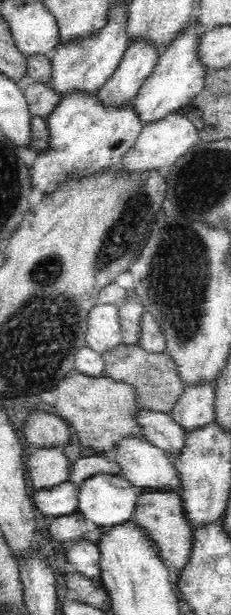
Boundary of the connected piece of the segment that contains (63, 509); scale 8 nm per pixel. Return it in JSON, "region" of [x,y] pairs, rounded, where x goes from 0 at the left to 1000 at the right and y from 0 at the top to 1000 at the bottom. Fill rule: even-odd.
{"region":[[[294,780],[208,795],[152,797],[134,810],[165,831],[247,842],[338,833],[338,798],[342,789]]]}

